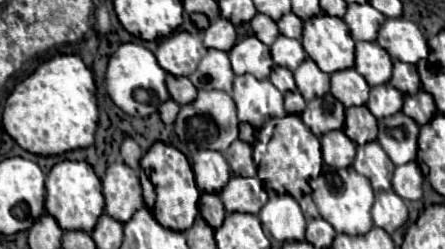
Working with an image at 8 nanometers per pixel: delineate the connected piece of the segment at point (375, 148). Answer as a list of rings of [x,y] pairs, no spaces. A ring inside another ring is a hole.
[[[371,141],[369,145],[357,147],[357,157],[353,161],[353,169],[367,177],[375,191],[389,191],[391,189],[391,177],[395,165],[387,157],[387,153],[381,149],[377,141]]]

